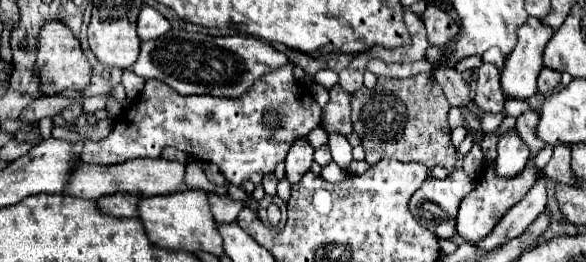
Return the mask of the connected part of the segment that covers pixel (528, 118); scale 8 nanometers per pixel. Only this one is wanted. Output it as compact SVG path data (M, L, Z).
M526 110L526 112L520 114L518 120L516 120L518 136L520 136L524 142L530 144L530 152L532 152L532 154L536 154L538 150L544 148L542 142L538 142L538 140L534 138L534 126L536 126L536 122L538 122L538 114L536 114L534 110Z

